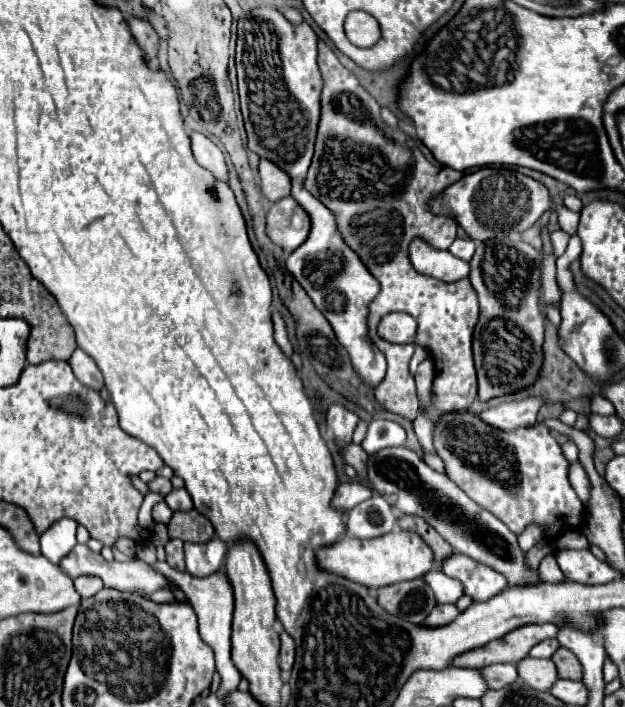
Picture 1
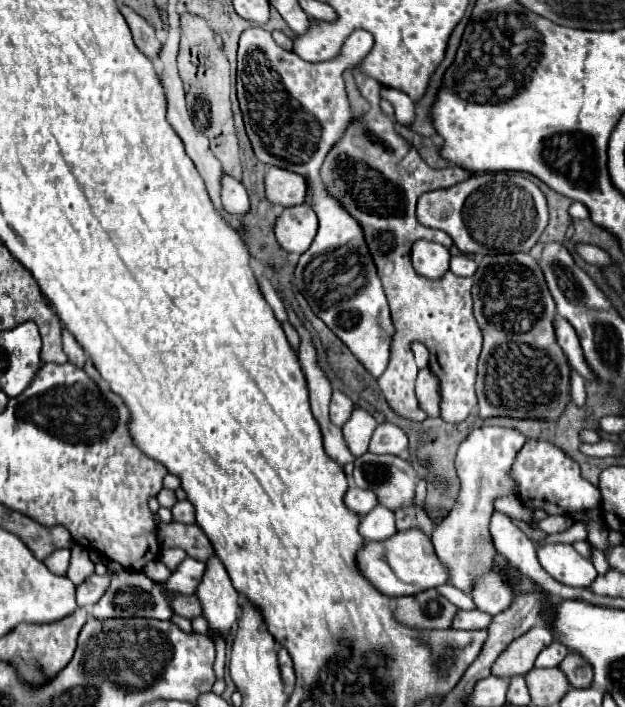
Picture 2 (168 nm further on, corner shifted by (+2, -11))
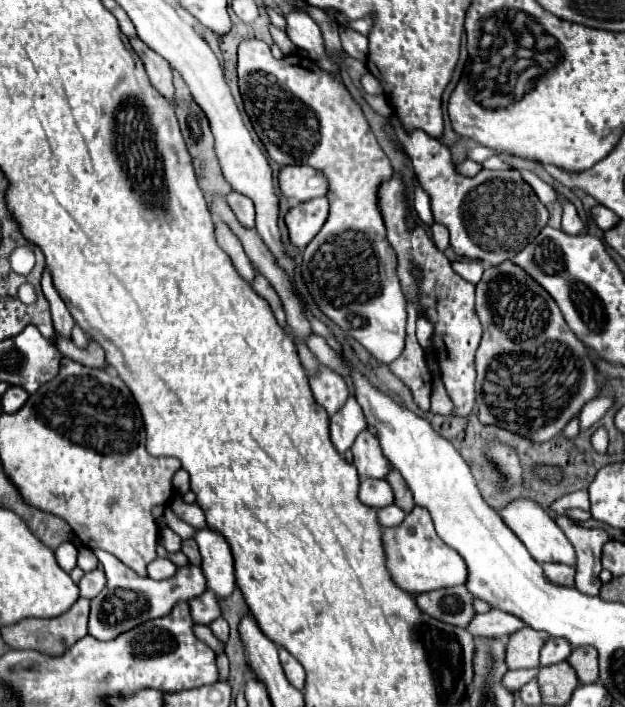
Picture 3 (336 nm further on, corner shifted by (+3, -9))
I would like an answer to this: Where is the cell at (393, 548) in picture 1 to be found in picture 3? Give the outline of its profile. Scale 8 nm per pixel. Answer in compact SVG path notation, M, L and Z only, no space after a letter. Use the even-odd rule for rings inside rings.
M419 505L405 517L401 525L383 529L383 547L387 551L387 571L393 583L411 595L465 583L465 561L455 549L447 547L437 537L429 511Z

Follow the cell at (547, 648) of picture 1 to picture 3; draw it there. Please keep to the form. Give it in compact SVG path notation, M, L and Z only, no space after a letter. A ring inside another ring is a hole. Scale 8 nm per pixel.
M549 639L543 649L541 649L541 665L553 665L553 663L561 663L569 657L571 653L571 645L567 641L561 639Z

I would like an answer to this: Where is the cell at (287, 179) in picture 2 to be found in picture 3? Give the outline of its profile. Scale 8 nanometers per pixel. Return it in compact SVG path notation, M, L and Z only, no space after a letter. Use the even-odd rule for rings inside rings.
M307 165L283 167L279 171L279 191L291 201L309 201L327 193L325 177Z

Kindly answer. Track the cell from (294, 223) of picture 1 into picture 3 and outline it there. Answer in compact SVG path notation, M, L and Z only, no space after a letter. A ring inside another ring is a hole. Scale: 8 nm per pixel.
M317 197L291 207L285 215L285 225L291 243L299 249L305 249L309 241L317 235L317 231L323 227L327 215L329 215L329 203L325 197Z

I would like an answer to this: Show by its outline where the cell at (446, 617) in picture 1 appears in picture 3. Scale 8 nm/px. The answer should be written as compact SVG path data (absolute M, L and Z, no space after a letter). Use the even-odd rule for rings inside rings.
M491 609L487 613L477 613L469 625L467 631L473 637L507 637L515 631L519 631L521 627L525 627L525 623L509 613L503 613L499 609Z

